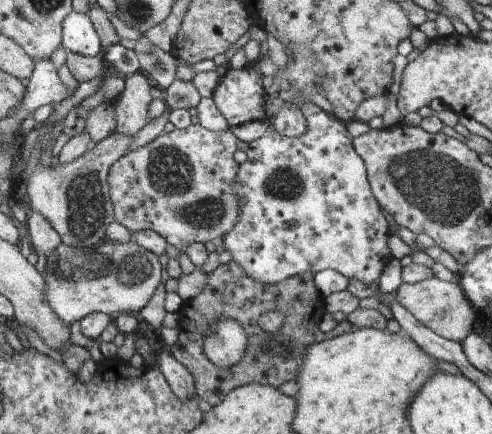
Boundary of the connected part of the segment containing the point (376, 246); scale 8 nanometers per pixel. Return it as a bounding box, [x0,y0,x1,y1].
[220,102,393,288]

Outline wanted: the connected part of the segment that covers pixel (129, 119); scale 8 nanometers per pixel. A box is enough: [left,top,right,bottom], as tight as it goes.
[114,71,153,136]

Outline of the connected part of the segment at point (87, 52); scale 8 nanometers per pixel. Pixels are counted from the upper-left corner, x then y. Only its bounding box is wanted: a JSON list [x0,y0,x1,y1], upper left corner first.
[61,11,104,57]

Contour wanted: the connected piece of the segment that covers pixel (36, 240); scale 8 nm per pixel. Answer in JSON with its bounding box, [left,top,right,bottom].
[25,211,62,260]

